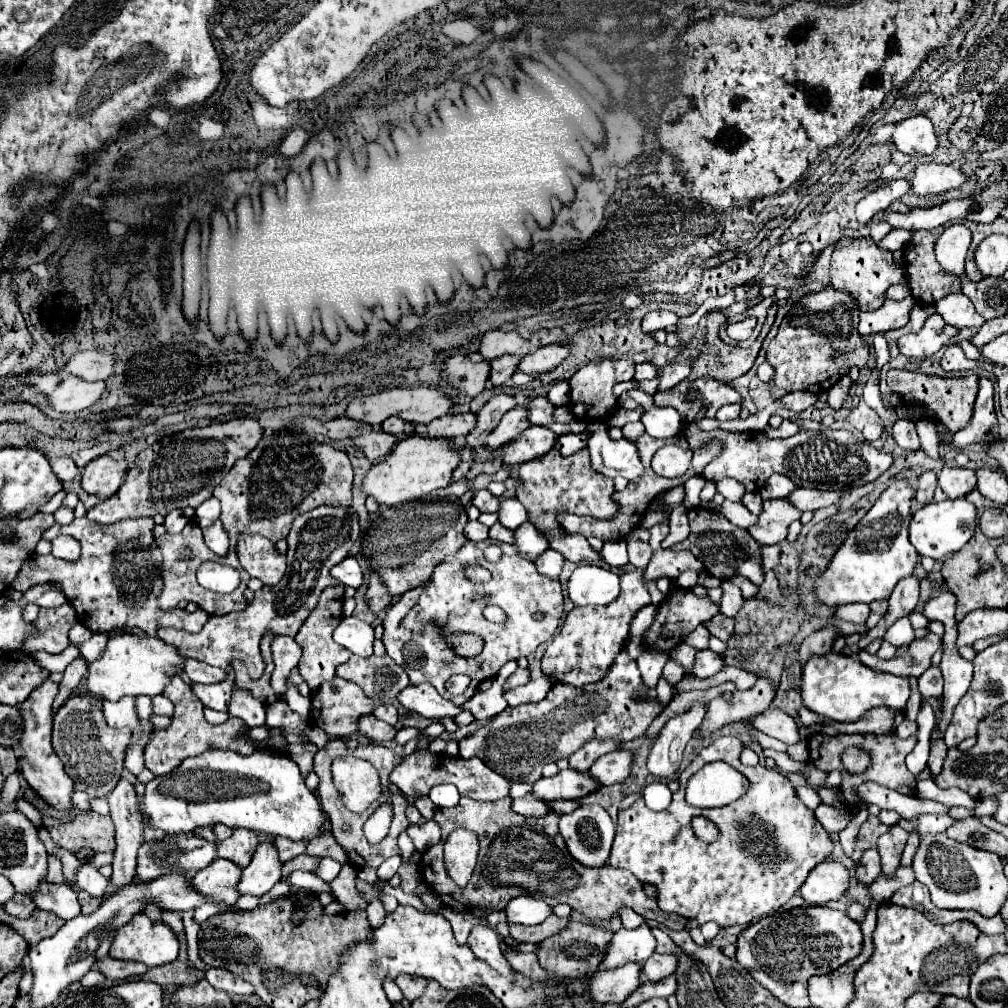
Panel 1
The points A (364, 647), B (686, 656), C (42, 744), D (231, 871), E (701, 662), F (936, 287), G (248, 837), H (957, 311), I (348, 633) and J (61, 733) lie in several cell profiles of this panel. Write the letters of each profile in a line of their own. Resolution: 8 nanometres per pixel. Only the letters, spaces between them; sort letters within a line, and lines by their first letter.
A I
B
C
D
E
F
G
H
J

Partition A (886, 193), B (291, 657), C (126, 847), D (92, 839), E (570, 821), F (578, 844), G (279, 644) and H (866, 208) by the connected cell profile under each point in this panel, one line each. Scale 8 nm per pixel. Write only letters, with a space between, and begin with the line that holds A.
A H
B G
C
D
E F

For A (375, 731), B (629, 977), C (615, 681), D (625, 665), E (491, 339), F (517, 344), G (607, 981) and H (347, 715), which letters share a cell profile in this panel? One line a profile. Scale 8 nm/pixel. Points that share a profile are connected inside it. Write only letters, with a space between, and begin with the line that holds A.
A
B G
C D
E F
H

